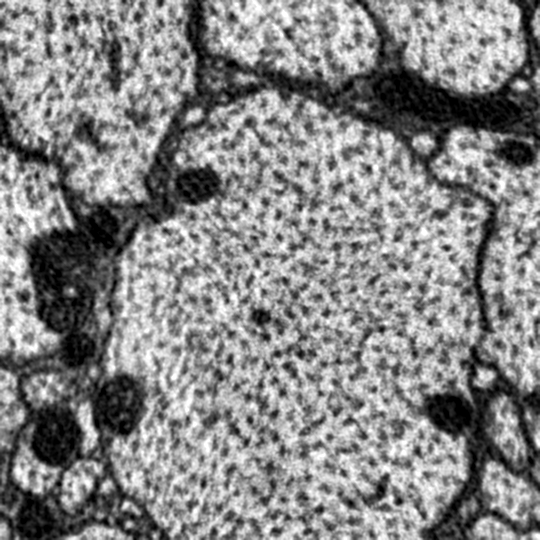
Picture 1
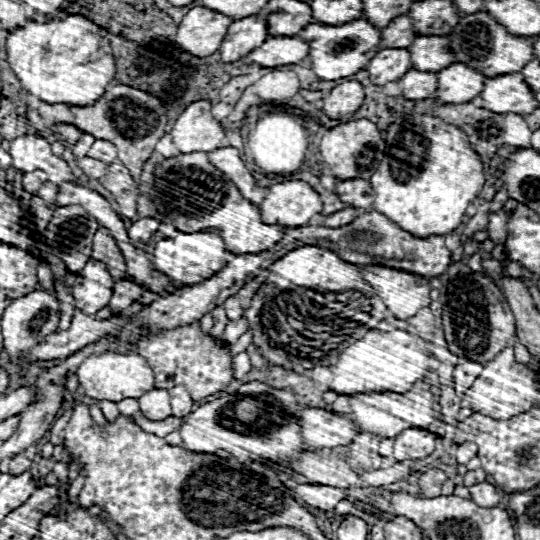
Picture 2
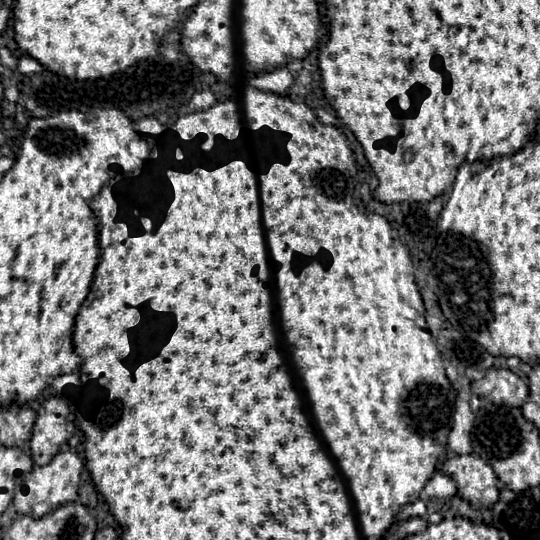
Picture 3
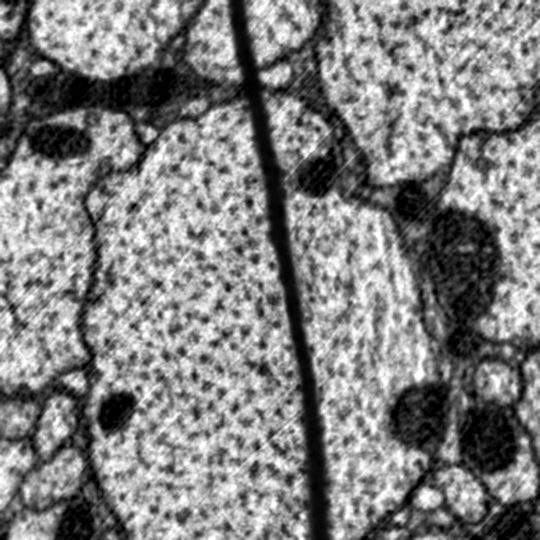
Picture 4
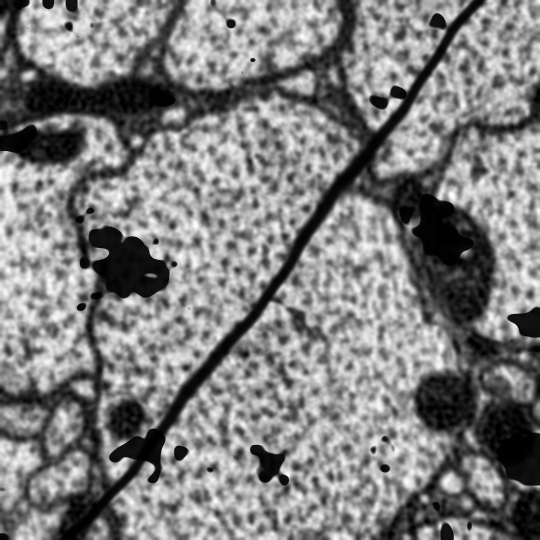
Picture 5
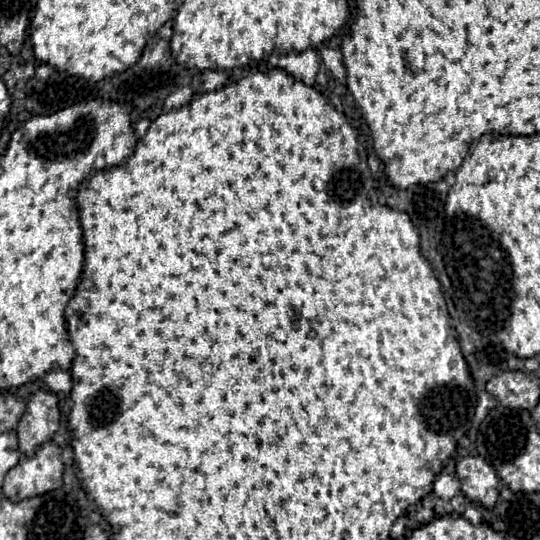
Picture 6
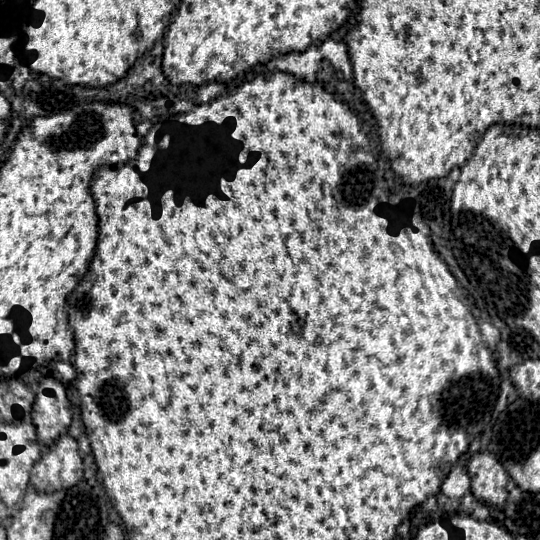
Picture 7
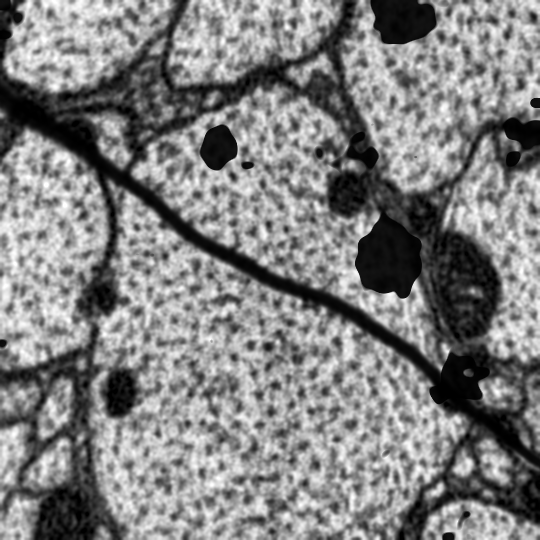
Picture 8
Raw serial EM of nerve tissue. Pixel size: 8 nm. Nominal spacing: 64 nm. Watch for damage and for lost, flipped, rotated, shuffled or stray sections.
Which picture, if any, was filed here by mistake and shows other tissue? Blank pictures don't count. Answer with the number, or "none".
2

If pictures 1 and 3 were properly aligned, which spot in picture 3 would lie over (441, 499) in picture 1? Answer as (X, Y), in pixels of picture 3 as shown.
(112, 493)

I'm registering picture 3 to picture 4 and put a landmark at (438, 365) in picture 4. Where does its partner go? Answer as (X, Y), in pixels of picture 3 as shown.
(447, 367)

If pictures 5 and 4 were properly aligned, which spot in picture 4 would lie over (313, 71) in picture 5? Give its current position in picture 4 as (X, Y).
(292, 61)

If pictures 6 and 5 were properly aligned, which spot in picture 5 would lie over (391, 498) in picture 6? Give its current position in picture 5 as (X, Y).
(397, 487)

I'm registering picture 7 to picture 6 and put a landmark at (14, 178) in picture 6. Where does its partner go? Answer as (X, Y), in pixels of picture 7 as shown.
(26, 172)

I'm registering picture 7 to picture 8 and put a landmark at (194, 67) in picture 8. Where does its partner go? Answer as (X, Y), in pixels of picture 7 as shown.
(190, 65)

